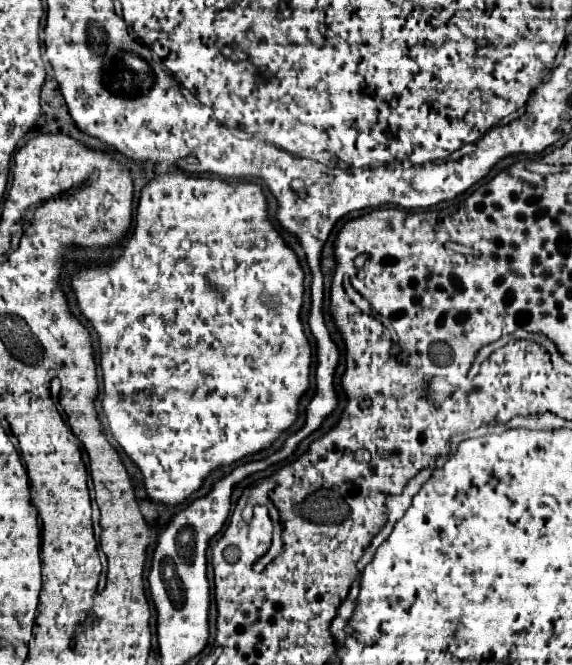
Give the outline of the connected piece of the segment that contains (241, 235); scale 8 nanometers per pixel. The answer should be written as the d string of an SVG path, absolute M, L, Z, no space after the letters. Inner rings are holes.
M172 171L172 173L162 173L158 177L154 177L152 181L148 181L140 193L140 201L138 201L138 209L136 209L136 223L134 223L134 231L130 235L130 239L122 245L120 253L114 257L112 263L104 265L94 265L94 267L88 267L88 269L80 269L76 275L72 275L70 279L70 287L76 295L76 301L78 301L78 309L80 313L92 323L94 331L98 333L98 343L100 343L100 357L102 357L102 379L104 379L104 395L102 395L102 415L104 415L104 421L106 421L106 427L108 431L112 433L112 437L116 439L116 443L126 451L126 455L140 467L142 475L144 475L144 487L146 487L146 493L152 501L156 503L162 503L164 507L176 507L180 503L184 503L192 493L196 493L204 479L216 471L218 467L222 465L232 465L234 461L240 461L248 455L256 455L264 449L268 449L270 445L274 445L274 441L286 431L290 429L296 419L298 419L298 403L302 399L302 395L308 391L310 387L310 365L312 365L312 349L310 349L310 341L304 333L304 327L302 327L302 321L300 321L300 313L302 313L302 305L304 305L304 269L300 267L300 261L298 261L298 255L294 249L290 249L290 245L284 241L284 237L280 235L280 231L270 223L268 219L268 203L266 203L266 195L262 191L262 187L252 181L228 181L228 179L222 179L222 177L192 177L192 175L186 175L182 171ZM184 241L190 243L190 247L184 245Z

